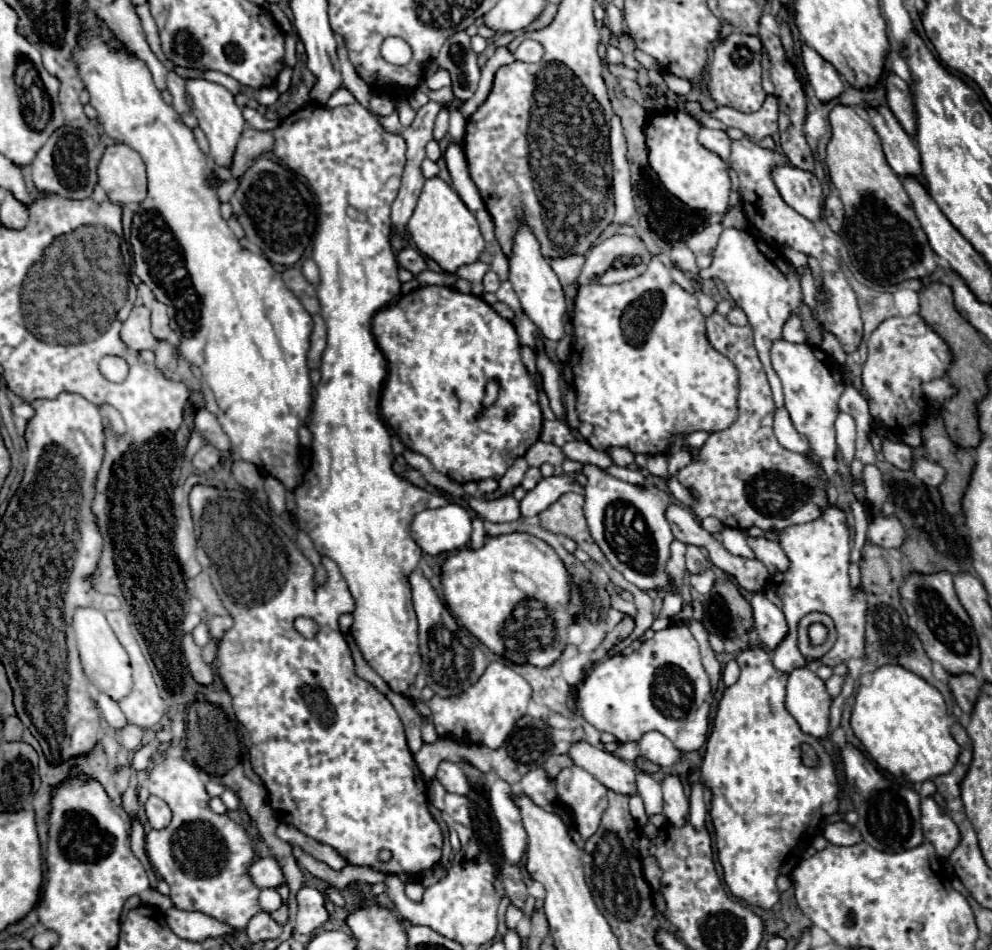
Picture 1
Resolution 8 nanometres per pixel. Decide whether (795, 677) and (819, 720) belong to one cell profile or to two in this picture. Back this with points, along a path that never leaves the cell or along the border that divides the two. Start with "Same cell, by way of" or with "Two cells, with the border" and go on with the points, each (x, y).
Same cell, by way of (804, 703)

